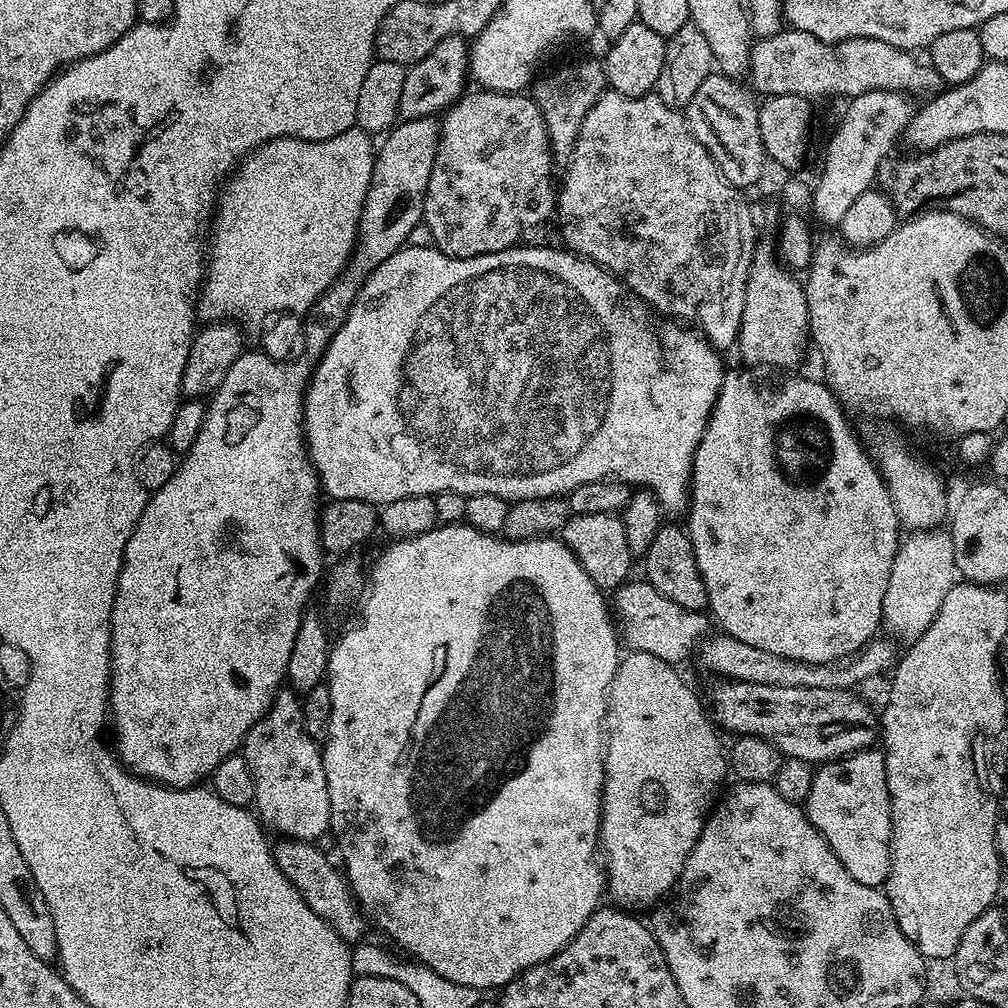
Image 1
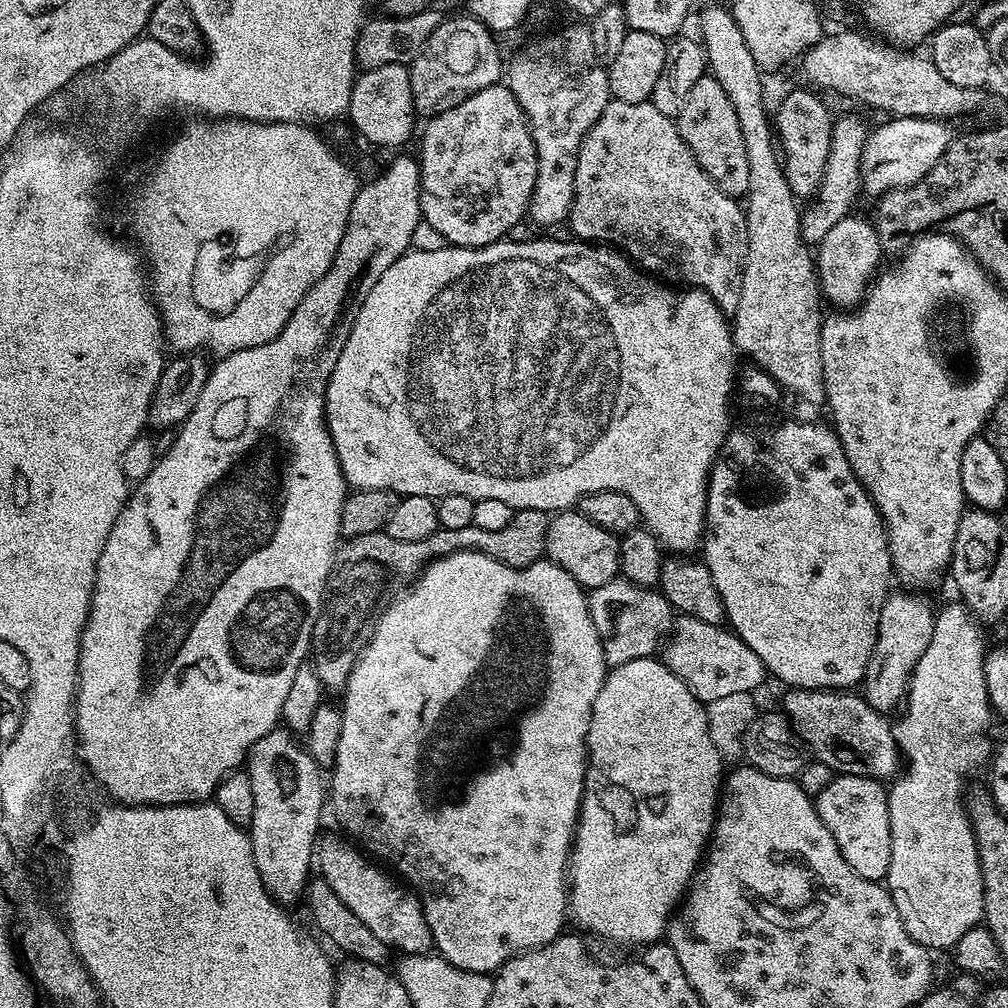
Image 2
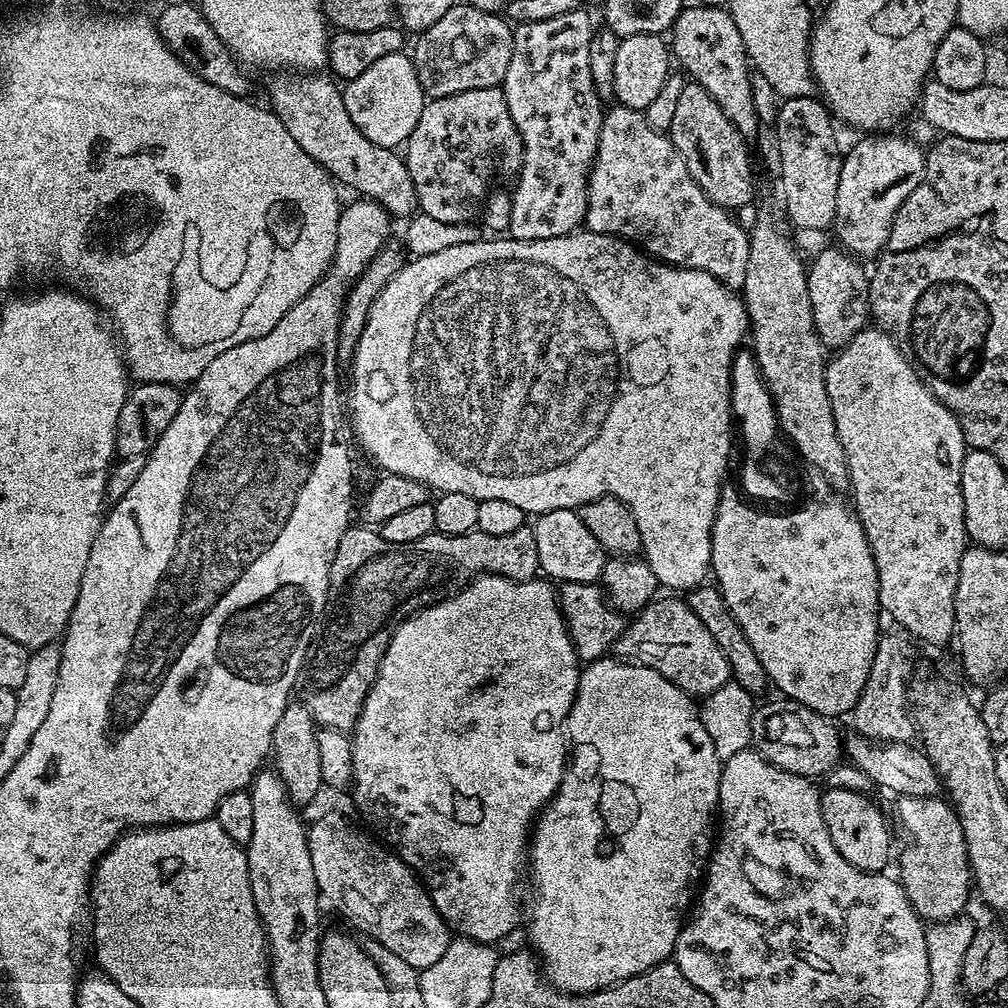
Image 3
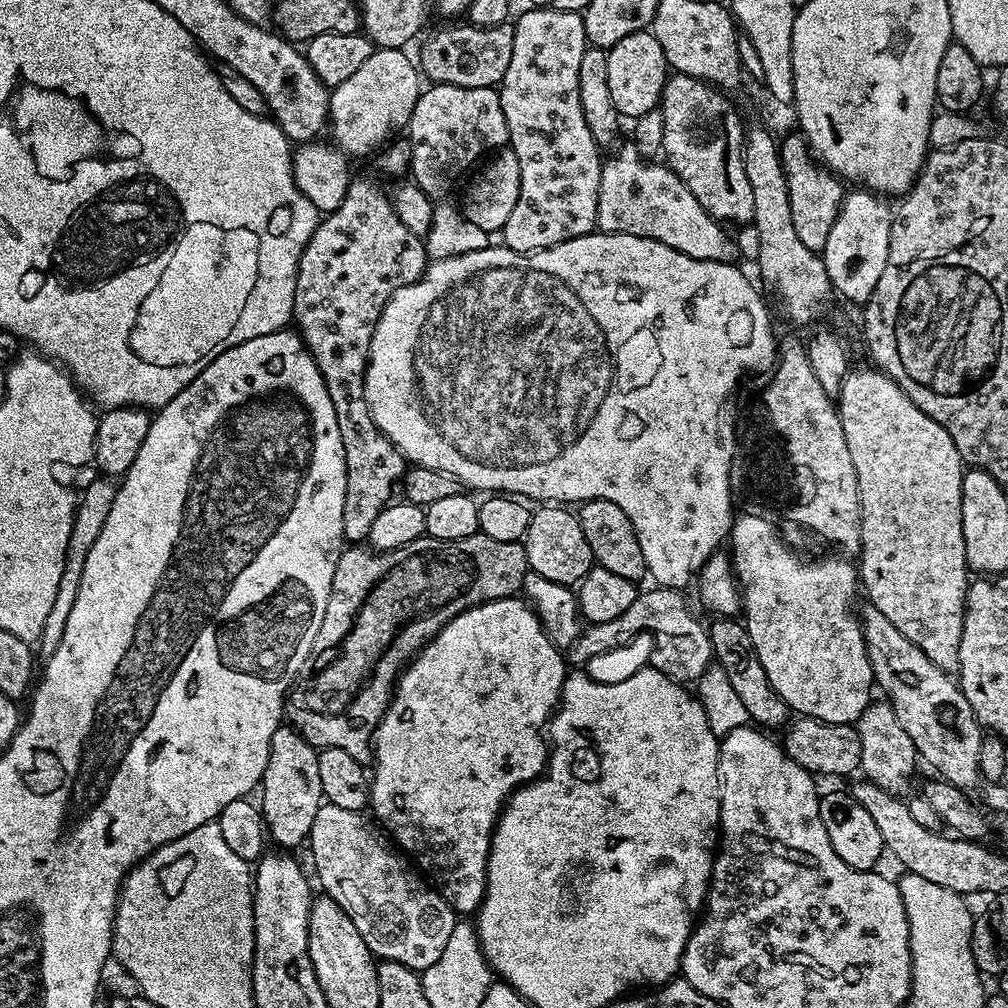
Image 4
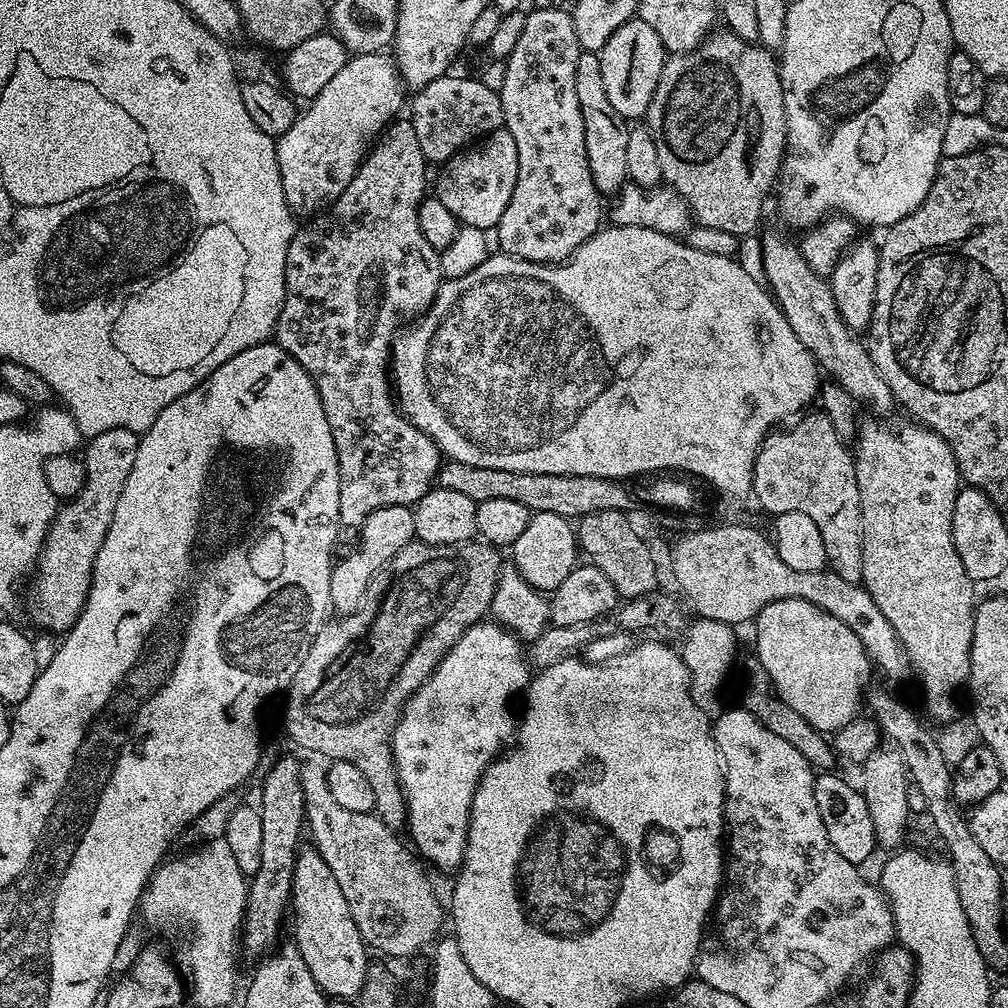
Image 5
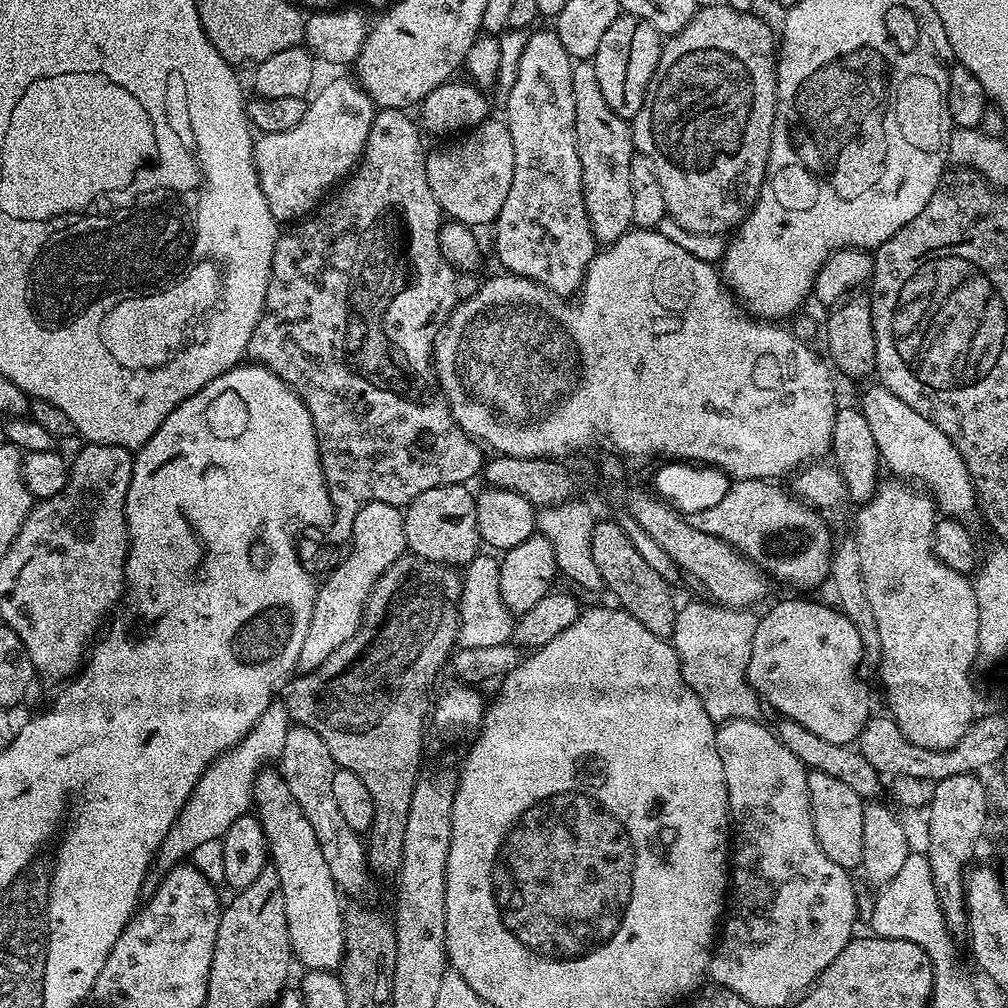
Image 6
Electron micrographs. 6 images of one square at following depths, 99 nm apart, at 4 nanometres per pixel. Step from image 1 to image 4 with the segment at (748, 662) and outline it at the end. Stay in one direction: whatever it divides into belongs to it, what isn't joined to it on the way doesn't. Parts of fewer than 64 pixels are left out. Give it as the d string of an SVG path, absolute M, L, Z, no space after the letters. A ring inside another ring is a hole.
M652 586L649 592L641 591L634 598L630 610L618 614L610 622L588 624L566 650L566 660L572 666L584 666L587 660L596 660L615 648L624 648L639 632L649 632L656 639L652 648L651 667L677 682L696 682L713 663L712 643L708 629L696 621L694 613L684 601L685 593L675 588Z

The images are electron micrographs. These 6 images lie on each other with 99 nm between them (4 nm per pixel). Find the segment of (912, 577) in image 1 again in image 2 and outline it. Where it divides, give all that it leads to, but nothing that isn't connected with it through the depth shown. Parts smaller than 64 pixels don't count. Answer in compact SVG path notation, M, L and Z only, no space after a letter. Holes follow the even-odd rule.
M893 591L888 595L886 602L882 606L880 617L878 618L878 638L874 642L874 650L870 654L868 669L865 670L862 681L864 699L868 701L870 706L874 706L874 710L885 714L892 714L892 711L895 713L901 707L908 691L908 684L912 680L912 671L918 666L918 658L922 658L927 644L930 643L930 634L934 634L934 622L936 621L934 608L931 608L922 597L915 596L912 593L915 591L900 591L904 592Z

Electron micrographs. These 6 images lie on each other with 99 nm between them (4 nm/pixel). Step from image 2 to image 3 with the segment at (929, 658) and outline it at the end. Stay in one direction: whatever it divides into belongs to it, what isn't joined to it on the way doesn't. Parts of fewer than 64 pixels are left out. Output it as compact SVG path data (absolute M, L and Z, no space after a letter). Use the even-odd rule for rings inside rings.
M901 796L895 801L896 816L908 835L908 844L900 856L900 873L898 879L904 886L904 893L910 898L914 910L925 922L939 922L941 920L954 920L965 911L968 904L968 888L973 887L972 869L968 867L968 847L962 834L962 826L958 822L956 813L951 804L944 798L910 798Z

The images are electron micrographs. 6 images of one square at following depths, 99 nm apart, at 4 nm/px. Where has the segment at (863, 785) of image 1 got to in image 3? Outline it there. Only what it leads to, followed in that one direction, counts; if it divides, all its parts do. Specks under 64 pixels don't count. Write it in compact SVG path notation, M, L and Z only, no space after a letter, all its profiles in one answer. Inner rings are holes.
M828 788L820 794L822 818L826 822L826 830L830 830L830 842L838 846L838 854L842 854L850 866L863 872L884 872L892 840L888 837L888 824L872 798L863 792Z

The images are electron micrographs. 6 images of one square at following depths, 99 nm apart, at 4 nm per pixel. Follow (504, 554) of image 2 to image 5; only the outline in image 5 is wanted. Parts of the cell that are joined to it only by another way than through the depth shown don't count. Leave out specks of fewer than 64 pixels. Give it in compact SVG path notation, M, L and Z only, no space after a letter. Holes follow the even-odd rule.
M413 542L408 544L386 567L380 568L376 572L368 583L368 589L362 598L362 602L353 612L349 612L343 618L340 618L337 624L325 623L320 633L314 638L306 658L302 658L302 666L298 666L298 674L294 674L294 678L286 689L288 701L284 704L284 728L288 731L289 738L298 747L305 748L308 752L321 752L322 755L328 756L329 761L341 760L358 766L358 770L362 770L362 774L366 774L366 779L370 781L370 787L374 790L375 815L390 829L400 830L408 823L404 791L400 785L400 779L396 773L396 763L392 757L392 735L398 726L401 714L404 713L408 699L430 679L432 671L440 665L446 653L459 642L462 634L466 634L466 630L470 630L475 624L481 623L489 615L494 590L502 571L499 555L501 556L501 553L487 542L469 542L466 544L421 544Z

